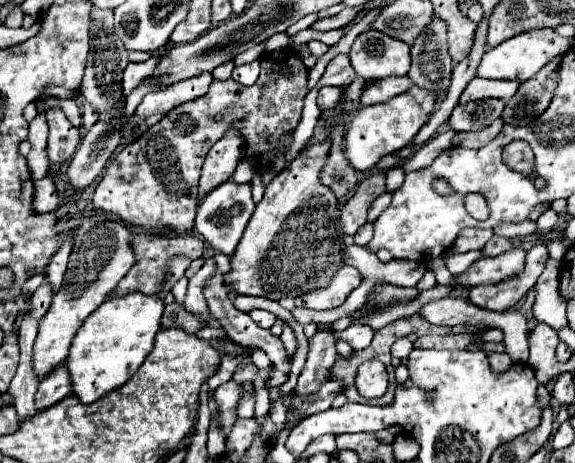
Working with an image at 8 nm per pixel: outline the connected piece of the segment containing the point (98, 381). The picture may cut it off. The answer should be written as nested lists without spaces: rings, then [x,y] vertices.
[[[141,292],[111,298],[89,314],[87,322],[77,330],[65,362],[73,394],[81,404],[91,404],[111,390],[121,388],[139,370],[153,348],[155,334],[161,330],[161,314],[163,302],[157,296],[145,296]]]

